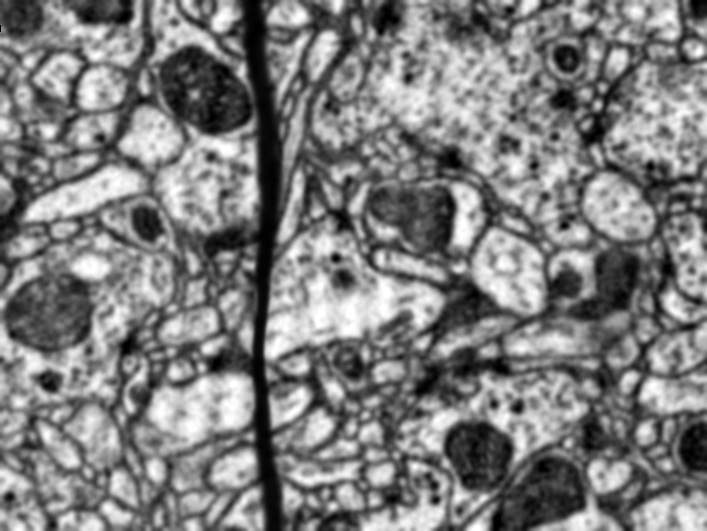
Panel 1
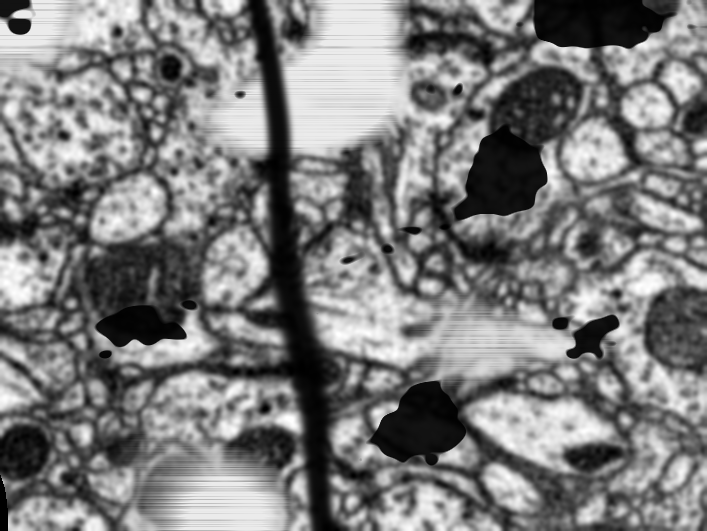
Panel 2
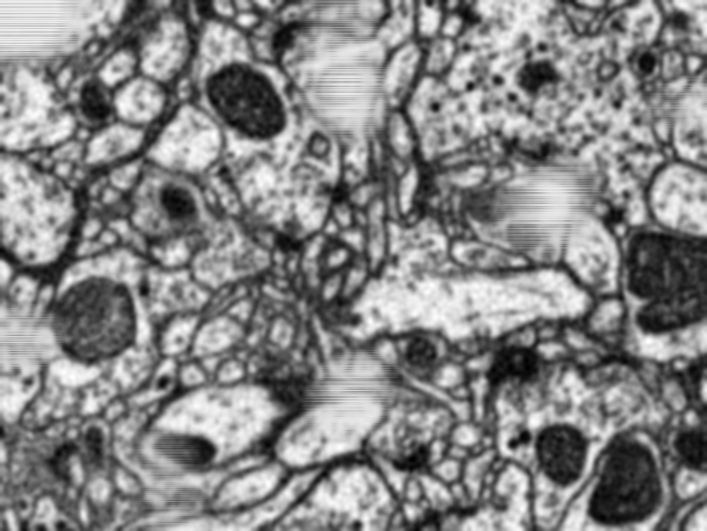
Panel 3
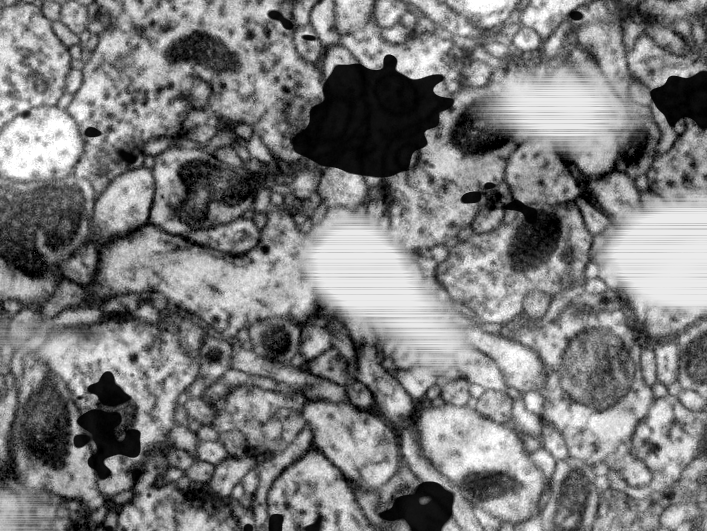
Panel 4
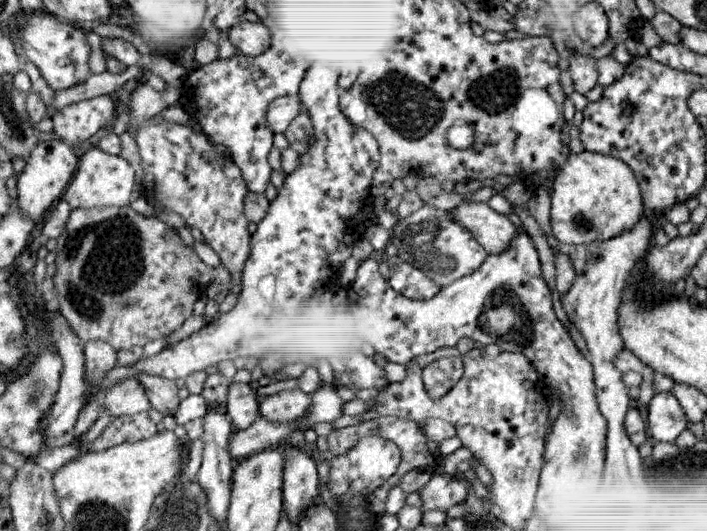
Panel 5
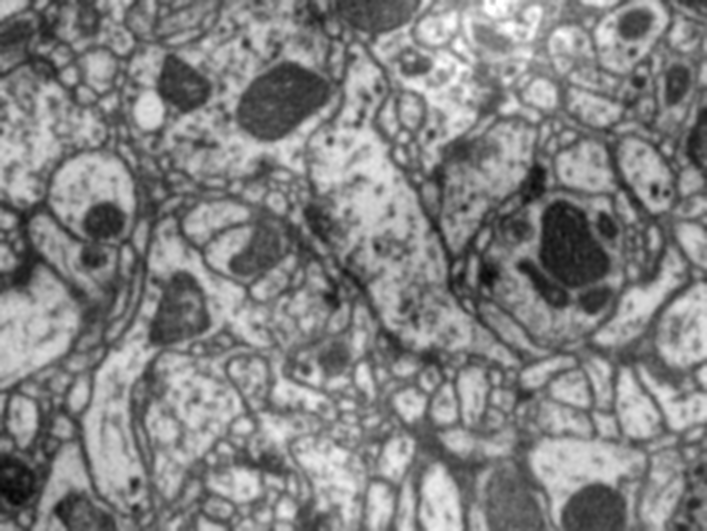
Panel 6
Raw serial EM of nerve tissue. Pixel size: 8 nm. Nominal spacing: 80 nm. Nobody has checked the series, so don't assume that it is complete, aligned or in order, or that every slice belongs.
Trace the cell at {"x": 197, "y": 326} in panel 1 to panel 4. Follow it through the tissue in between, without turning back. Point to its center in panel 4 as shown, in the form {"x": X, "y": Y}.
{"x": 474, "y": 367}

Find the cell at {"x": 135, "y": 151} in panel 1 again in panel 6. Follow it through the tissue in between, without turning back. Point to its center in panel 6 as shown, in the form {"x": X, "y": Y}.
{"x": 585, "y": 167}

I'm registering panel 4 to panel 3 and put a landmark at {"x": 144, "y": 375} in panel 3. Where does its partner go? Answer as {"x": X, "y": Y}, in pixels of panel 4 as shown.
{"x": 539, "y": 414}

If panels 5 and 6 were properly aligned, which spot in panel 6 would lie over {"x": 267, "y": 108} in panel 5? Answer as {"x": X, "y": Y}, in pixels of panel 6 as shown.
{"x": 416, "y": 101}

